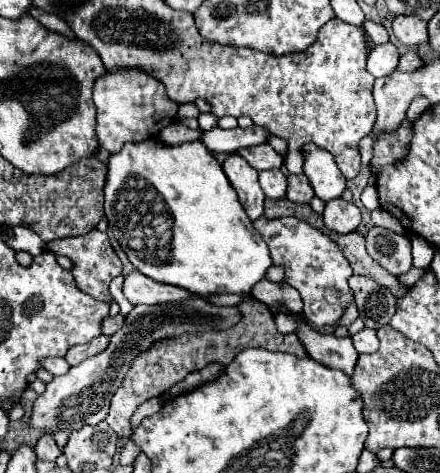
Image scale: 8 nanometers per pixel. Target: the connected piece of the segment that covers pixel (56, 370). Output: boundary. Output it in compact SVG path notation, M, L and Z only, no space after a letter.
M46 358L44 362L40 362L40 368L50 372L52 376L62 376L70 370L70 364L64 358Z

